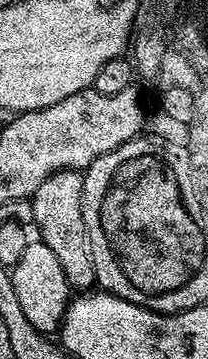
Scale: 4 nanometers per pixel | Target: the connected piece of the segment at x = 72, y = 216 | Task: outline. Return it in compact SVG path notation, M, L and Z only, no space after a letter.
M61 169L44 179L40 187L36 187L33 197L29 198L33 224L38 225L37 236L56 254L60 267L64 267L66 281L74 291L86 291L95 284L94 264L90 258L90 244L84 227L83 191L83 174L76 169Z

